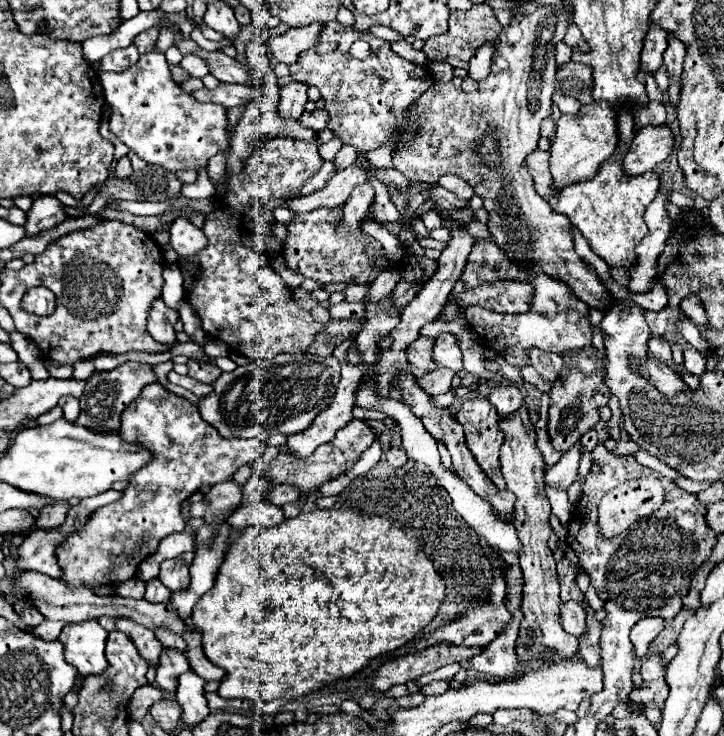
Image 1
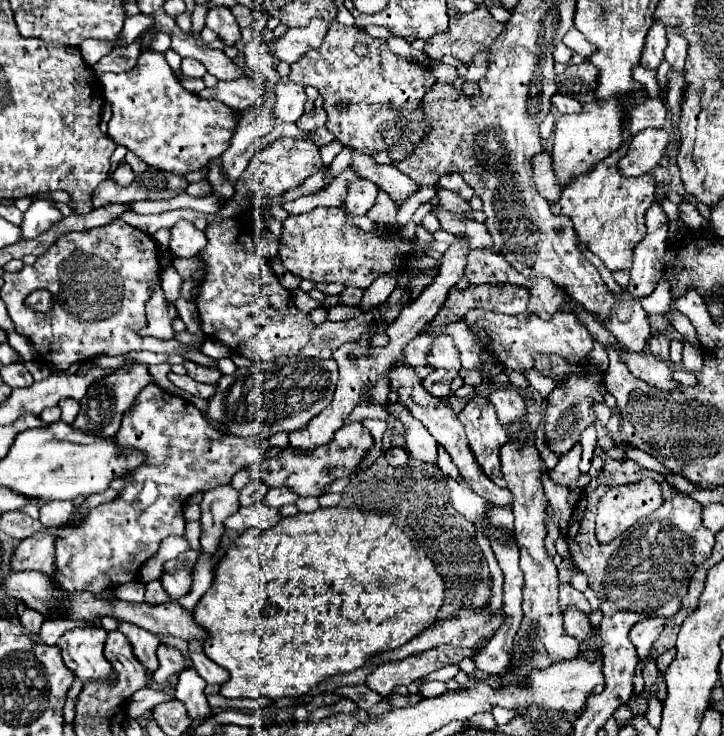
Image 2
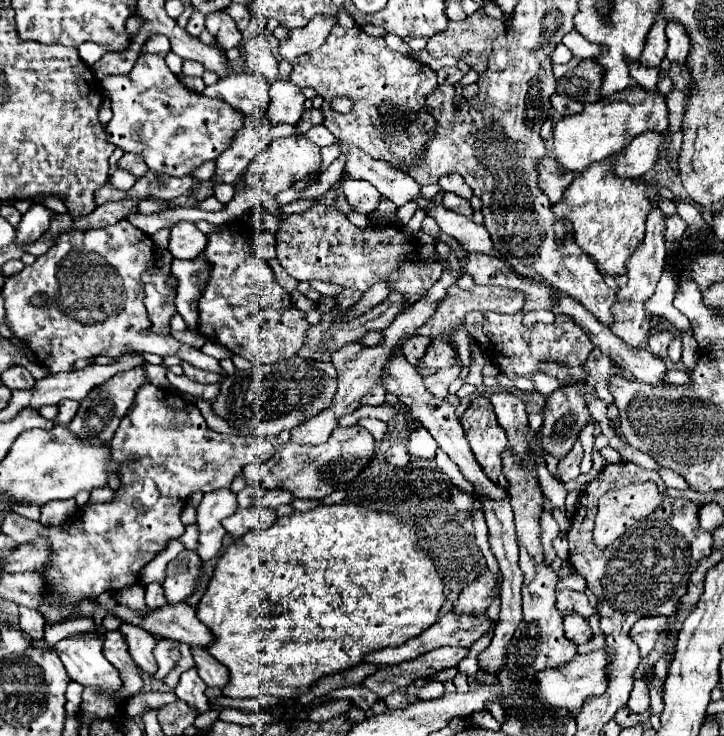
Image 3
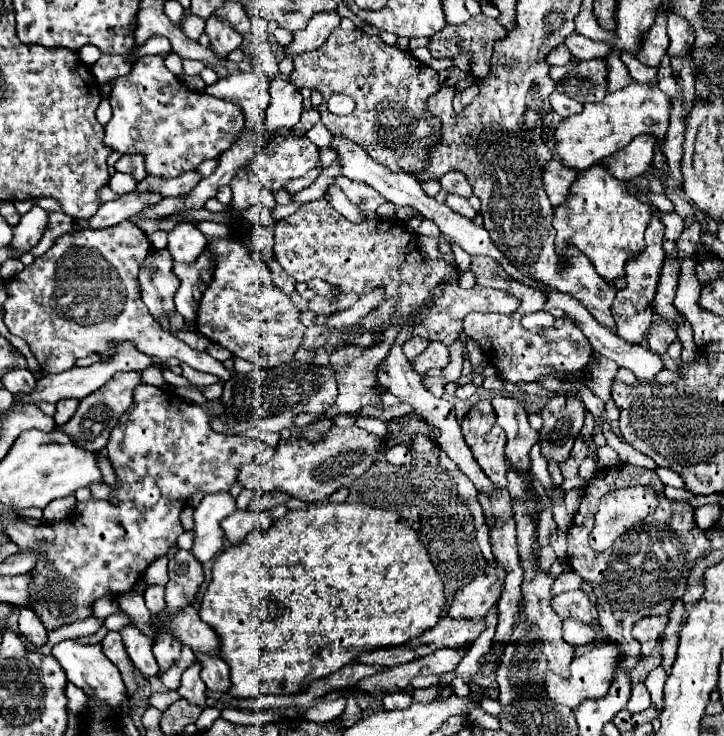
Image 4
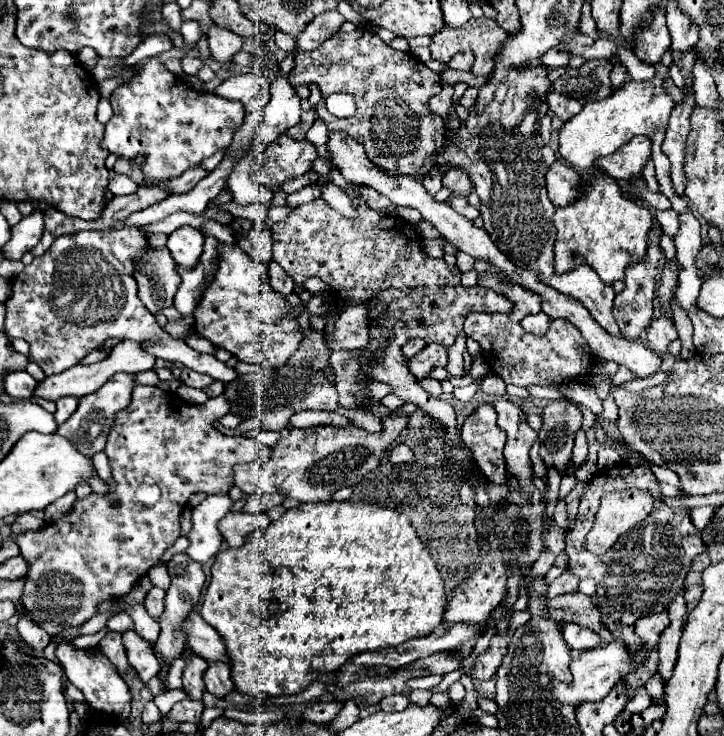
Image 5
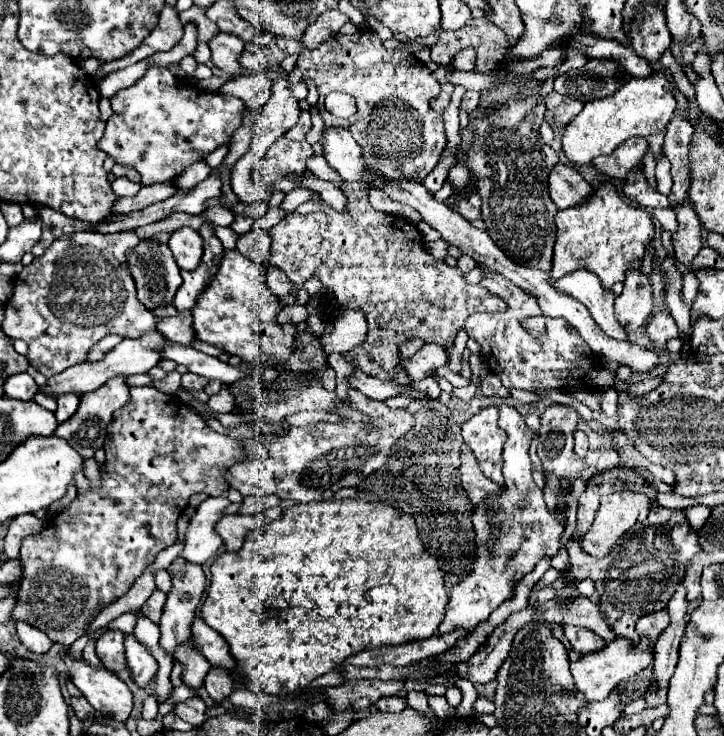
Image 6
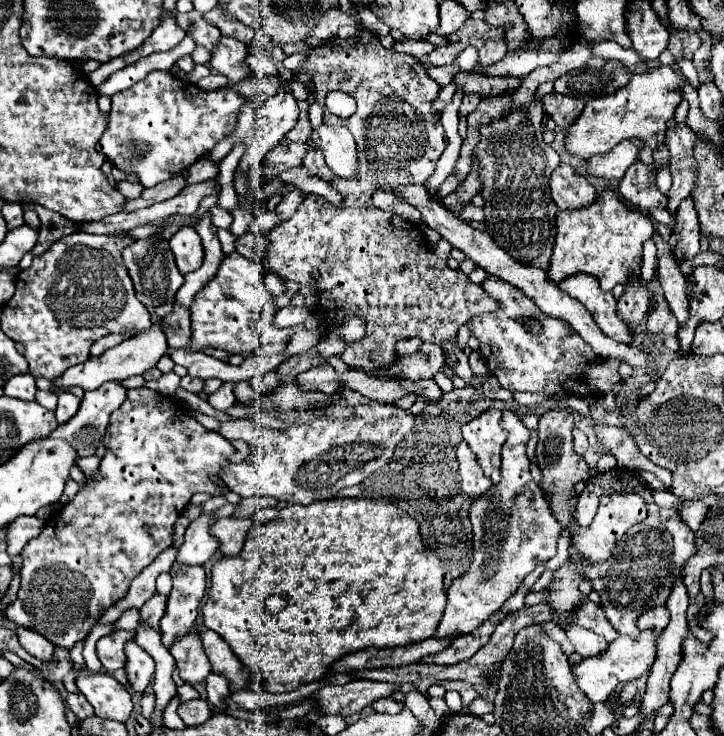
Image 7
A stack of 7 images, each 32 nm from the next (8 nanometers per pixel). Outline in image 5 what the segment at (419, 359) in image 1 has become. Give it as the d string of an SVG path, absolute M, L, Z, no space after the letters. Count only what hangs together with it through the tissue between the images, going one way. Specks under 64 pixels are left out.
M412 338L402 346L402 354L404 354L404 358L412 358L416 352L420 352L420 348L424 348L424 340Z

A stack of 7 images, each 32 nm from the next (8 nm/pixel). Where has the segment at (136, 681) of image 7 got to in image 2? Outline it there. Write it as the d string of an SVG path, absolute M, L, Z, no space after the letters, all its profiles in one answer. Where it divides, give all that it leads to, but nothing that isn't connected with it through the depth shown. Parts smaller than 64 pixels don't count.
M120 622L118 630L128 638L136 660L146 668L146 672L156 672L156 668L158 668L156 648L160 644L158 636L144 628L136 628L136 624L128 624L128 622Z

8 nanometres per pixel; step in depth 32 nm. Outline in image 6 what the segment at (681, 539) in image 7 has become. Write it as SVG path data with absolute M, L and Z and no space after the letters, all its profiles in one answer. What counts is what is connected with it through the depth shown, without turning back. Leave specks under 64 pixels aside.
M658 504L652 508L652 520L648 518L628 538L620 540L604 560L596 560L584 554L578 546L576 536L580 536L580 526L568 542L572 574L576 578L594 580L596 592L600 594L600 610L604 612L604 618L618 636L628 636L630 640L640 640L634 626L636 620L644 616L644 612L666 608L668 600L672 598L672 590L676 590L676 584L684 580L684 566L696 552L700 552L696 530L686 524L682 510L662 508Z

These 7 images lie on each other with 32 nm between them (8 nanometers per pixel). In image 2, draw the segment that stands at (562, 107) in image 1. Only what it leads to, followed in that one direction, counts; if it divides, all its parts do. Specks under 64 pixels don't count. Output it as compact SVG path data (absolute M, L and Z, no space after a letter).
M554 96L554 102L552 102L554 106L556 106L556 110L560 112L560 114L576 114L576 112L580 112L580 104L576 102L576 100L572 100L570 96Z

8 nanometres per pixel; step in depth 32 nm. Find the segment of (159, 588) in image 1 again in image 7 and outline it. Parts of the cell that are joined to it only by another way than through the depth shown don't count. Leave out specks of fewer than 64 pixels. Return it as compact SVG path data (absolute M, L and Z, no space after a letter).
M154 594L142 608L140 608L140 622L152 626L154 630L160 632L160 618L166 612L166 596L162 594Z

